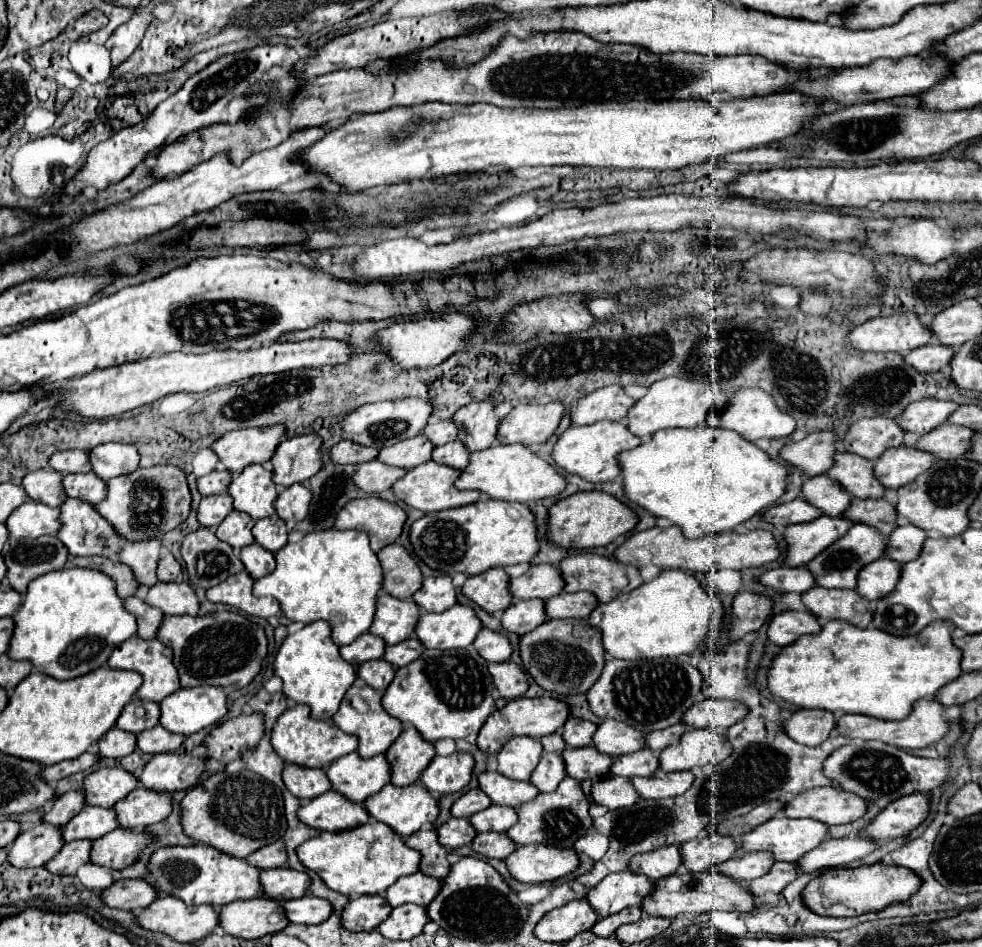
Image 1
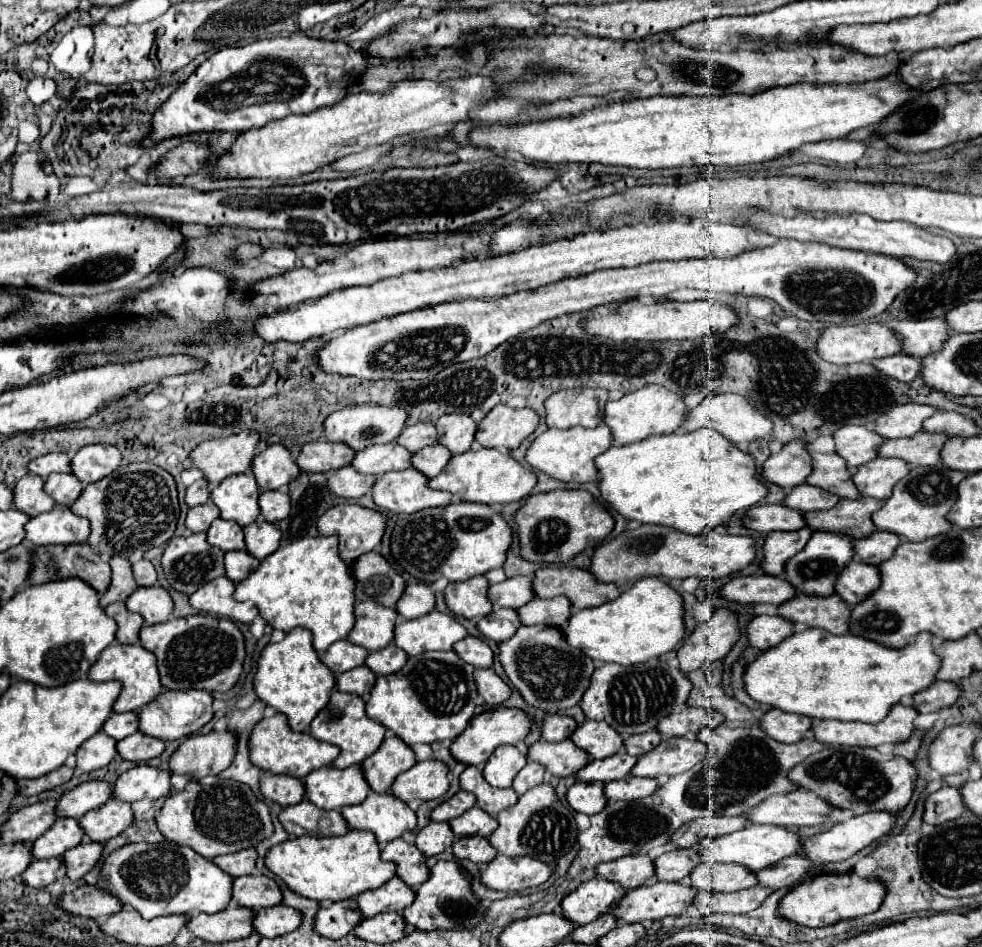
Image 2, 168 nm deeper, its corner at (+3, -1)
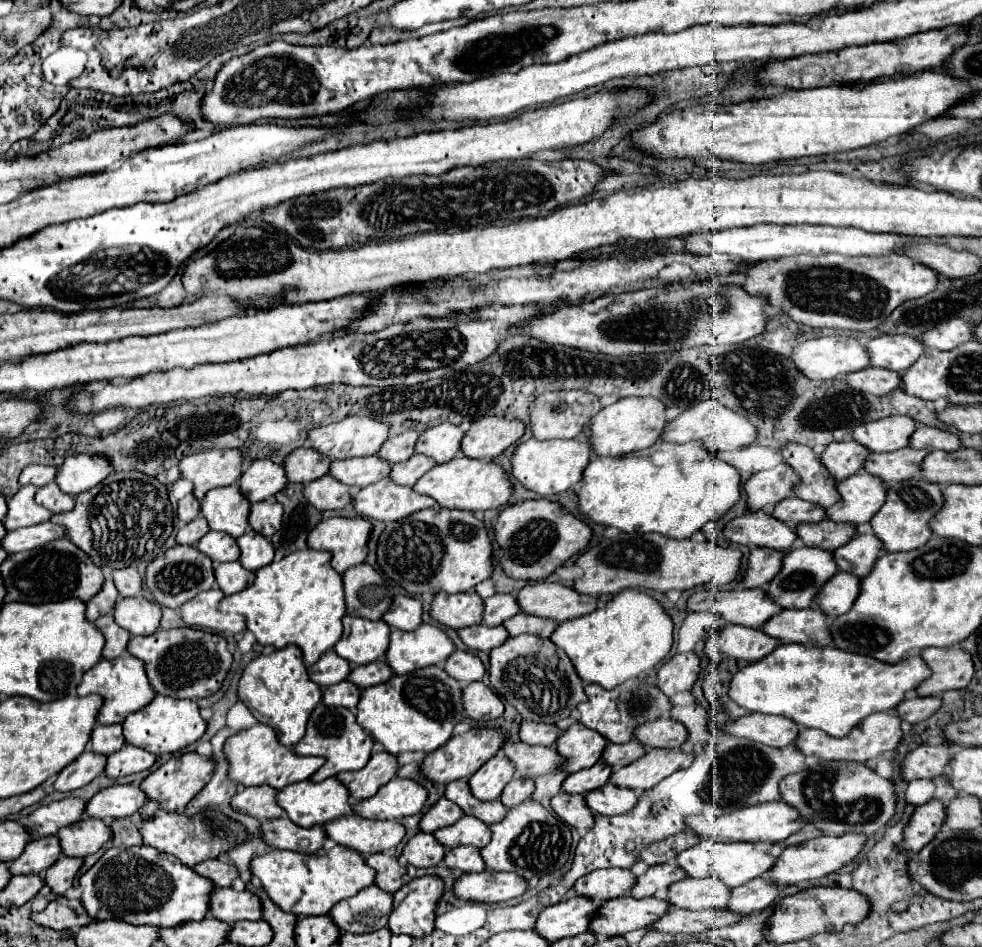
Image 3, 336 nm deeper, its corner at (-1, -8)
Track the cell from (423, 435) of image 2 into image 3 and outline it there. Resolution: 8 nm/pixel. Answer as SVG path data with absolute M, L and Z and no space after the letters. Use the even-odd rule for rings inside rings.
M404 432L404 434L398 434L394 438L388 438L380 450L376 452L378 458L394 464L394 462L404 462L408 460L414 452L412 452L412 446L416 444L418 440L418 434L416 432Z

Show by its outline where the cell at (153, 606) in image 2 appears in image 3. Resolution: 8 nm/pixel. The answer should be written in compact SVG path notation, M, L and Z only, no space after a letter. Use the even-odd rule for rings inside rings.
M142 596L118 598L114 606L114 622L132 636L148 636L160 626L160 606Z

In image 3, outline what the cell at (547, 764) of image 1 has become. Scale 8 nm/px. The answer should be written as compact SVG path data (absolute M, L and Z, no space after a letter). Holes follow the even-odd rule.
M518 778L518 780L510 780L500 796L500 802L506 806L506 808L514 808L518 804L522 804L524 800L528 800L534 792L534 782L528 778Z

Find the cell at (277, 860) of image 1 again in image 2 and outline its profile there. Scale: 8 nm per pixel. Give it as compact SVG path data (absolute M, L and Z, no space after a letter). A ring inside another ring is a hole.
M250 847L240 853L216 857L216 865L222 867L232 877L242 877L242 875L250 875L256 871L256 859L258 859L258 853L254 847Z

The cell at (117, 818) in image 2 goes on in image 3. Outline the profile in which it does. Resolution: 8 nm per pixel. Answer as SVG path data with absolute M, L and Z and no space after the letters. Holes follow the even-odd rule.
M82 816L76 824L60 828L58 832L62 854L70 858L94 854L110 836L112 832L102 820L92 820L88 816Z

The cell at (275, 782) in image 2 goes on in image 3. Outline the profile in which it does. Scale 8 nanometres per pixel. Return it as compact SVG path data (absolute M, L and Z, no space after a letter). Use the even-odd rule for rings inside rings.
M242 788L232 796L230 806L236 812L248 814L260 822L282 818L284 812L280 812L280 806L272 800L272 796L276 796L274 788Z

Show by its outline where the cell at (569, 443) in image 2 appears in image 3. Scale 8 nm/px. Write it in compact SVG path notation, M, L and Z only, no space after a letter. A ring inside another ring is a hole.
M526 440L516 446L512 454L512 476L528 490L550 496L550 492L558 494L568 490L570 486L580 482L584 466L590 462L592 450L588 440Z

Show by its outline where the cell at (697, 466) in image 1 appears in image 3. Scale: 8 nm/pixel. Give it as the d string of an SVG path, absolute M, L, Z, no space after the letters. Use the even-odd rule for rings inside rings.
M656 442L650 448L618 458L592 458L582 470L582 488L576 492L578 510L594 524L612 526L622 532L656 532L668 538L690 538L708 520L722 516L740 498L740 474L734 466L704 452L700 444Z

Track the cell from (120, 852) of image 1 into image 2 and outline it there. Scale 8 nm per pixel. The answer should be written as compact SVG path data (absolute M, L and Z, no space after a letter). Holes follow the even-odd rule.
M84 841L78 847L66 851L62 859L68 869L68 877L72 881L82 879L88 871L92 871L98 865L98 861L102 859L102 851L104 851L104 843L96 843L96 841Z

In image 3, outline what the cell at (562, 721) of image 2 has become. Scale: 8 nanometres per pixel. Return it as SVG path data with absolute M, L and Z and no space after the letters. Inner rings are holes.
M522 722L518 736L526 744L540 744L540 746L554 746L558 728L552 724L536 724L536 722Z

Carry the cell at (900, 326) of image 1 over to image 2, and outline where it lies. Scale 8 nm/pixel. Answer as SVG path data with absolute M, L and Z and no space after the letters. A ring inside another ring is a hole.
M864 321L858 325L832 325L822 331L818 341L818 351L824 361L836 363L836 365L848 365L848 363L860 363L860 361L874 361L888 355L896 355L902 351L898 335L886 327L880 321Z

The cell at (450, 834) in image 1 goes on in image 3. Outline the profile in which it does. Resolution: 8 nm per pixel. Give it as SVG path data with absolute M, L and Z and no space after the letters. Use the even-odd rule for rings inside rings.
M418 832L408 840L408 844L402 850L402 856L408 864L416 868L430 868L444 860L444 848L440 842L436 842L432 834Z

